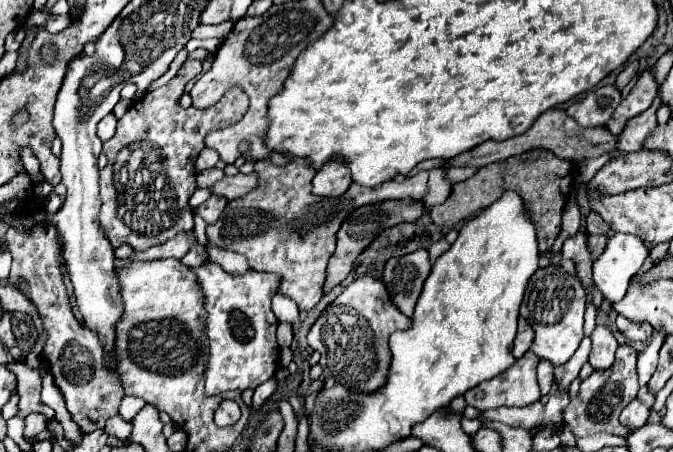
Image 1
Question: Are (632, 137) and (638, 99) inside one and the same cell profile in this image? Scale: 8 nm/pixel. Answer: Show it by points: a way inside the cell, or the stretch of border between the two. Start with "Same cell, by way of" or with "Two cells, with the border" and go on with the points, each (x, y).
Two cells, with the border (619, 135), (623, 133), (627, 122), (631, 118), (642, 114), (647, 108), (651, 107), (658, 93)

